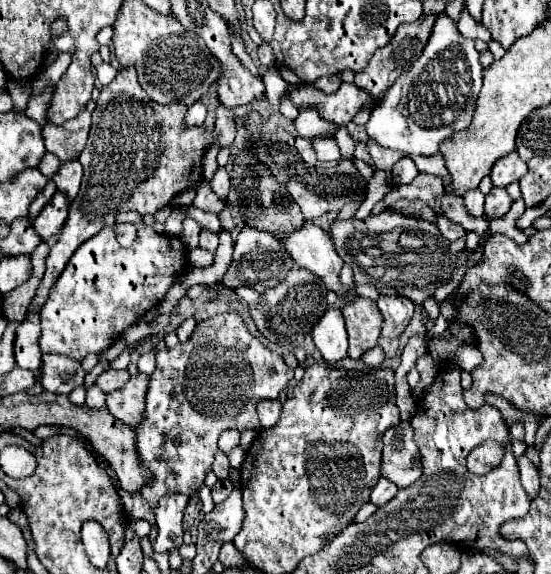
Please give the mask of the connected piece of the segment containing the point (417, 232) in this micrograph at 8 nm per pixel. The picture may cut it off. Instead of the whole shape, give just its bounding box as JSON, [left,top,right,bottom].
[329,210,451,304]

